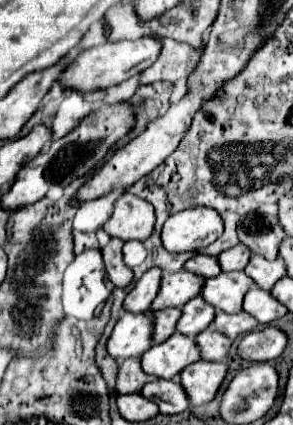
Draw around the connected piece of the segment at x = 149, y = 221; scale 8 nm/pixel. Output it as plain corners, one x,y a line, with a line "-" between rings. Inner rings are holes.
124,193
116,201
114,213
104,225
104,231
122,241
144,241
154,231
154,207
136,195

